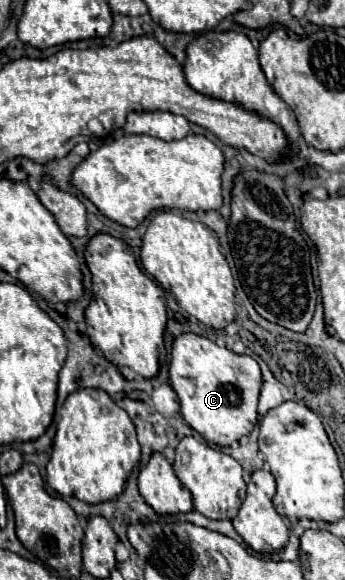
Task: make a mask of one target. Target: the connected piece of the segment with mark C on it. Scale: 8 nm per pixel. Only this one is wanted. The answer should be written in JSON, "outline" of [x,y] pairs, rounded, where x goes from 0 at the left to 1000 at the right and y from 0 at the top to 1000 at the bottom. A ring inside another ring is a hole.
{"outline":[[[525,576],[501,590],[490,652],[525,697],[525,717],[600,762],[664,769],[699,752],[728,748],[751,721],[745,690],[762,662],[757,634],[728,614],[693,614],[658,600],[635,600],[623,590],[571,576]]]}

